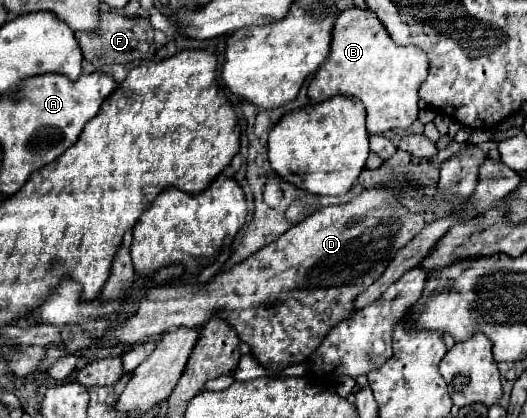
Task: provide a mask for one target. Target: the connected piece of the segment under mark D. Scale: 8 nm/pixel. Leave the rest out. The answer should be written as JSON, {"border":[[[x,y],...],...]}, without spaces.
{"border":[[[390,179],[382,185],[364,189],[344,205],[320,207],[302,223],[288,229],[280,239],[262,247],[230,271],[214,277],[206,287],[200,287],[198,283],[194,283],[190,291],[170,285],[144,287],[138,299],[138,311],[110,327],[98,339],[82,331],[80,325],[64,325],[60,331],[60,345],[46,345],[46,357],[22,381],[36,381],[38,375],[46,373],[48,367],[64,355],[92,347],[144,343],[160,333],[180,329],[182,325],[204,325],[214,311],[224,311],[226,321],[230,321],[238,337],[252,347],[252,355],[262,367],[278,371],[288,365],[298,365],[318,349],[320,339],[340,319],[354,313],[354,297],[374,283],[394,253],[422,231],[424,213],[410,213],[406,207],[392,207],[392,199],[422,199],[424,195],[422,183]]]}

